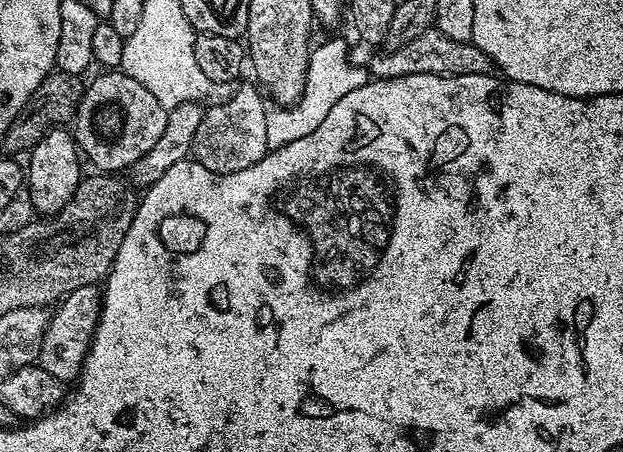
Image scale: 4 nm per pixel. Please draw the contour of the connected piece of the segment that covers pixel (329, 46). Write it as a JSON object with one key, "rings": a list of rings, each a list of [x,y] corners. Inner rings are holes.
{"rings":[[[329,39],[312,48],[309,53],[309,68],[307,69],[307,81],[301,100],[292,105],[281,105],[269,111],[267,117],[267,145],[270,149],[282,147],[291,141],[299,141],[299,137],[307,137],[316,127],[322,123],[323,117],[331,113],[331,108],[347,93],[359,89],[367,82],[367,71],[356,67],[349,60],[349,47],[341,39]]]}

